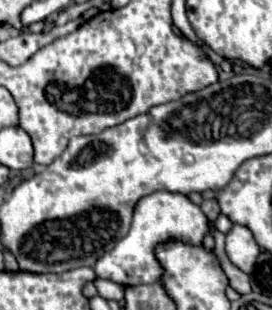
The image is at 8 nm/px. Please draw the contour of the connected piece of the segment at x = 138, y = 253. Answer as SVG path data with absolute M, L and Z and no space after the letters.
M168 191L152 193L148 197L142 197L136 203L134 219L132 219L128 235L110 253L104 253L104 257L96 261L94 271L100 279L108 279L124 287L154 283L162 275L162 269L158 261L154 259L154 247L168 237L182 237L186 243L200 243L206 231L208 231L206 215L186 195L168 193Z

